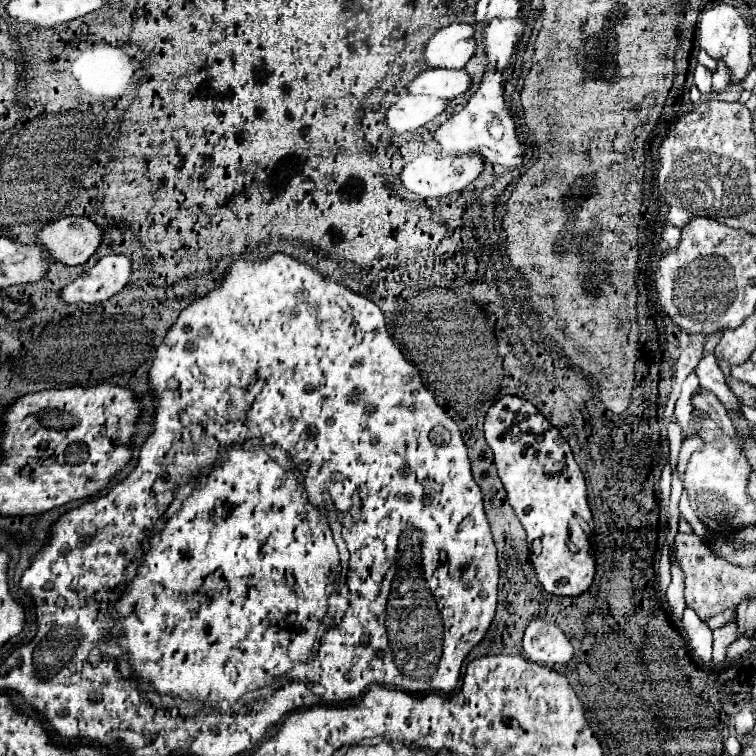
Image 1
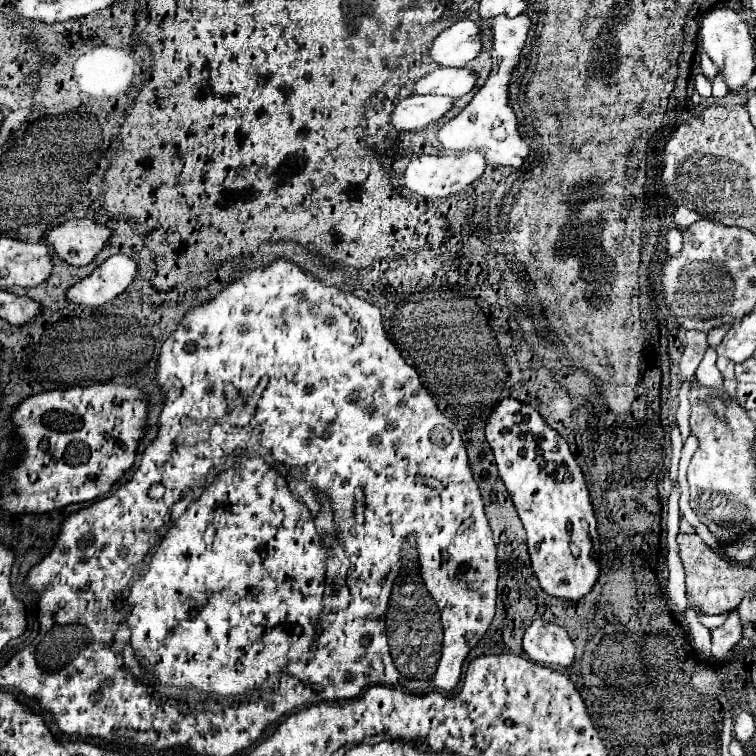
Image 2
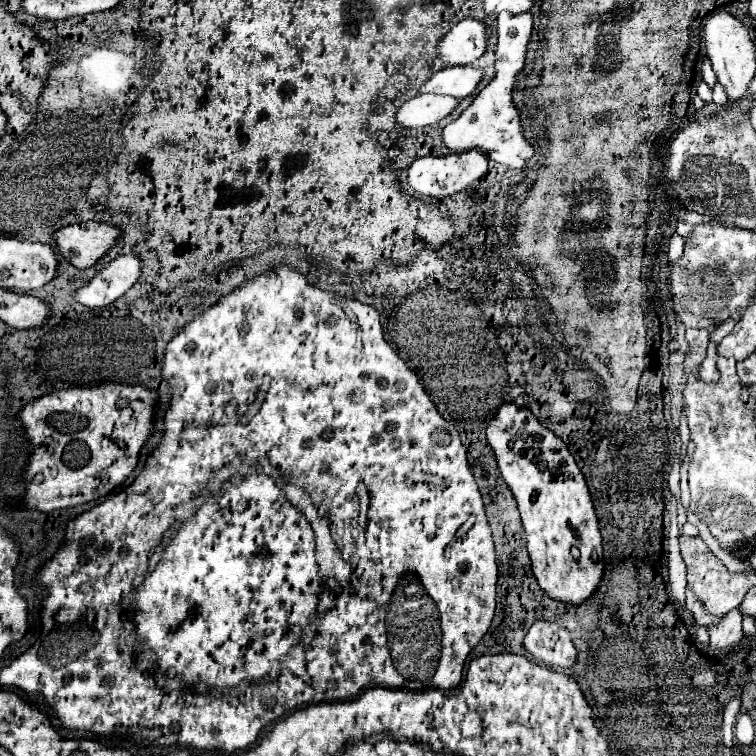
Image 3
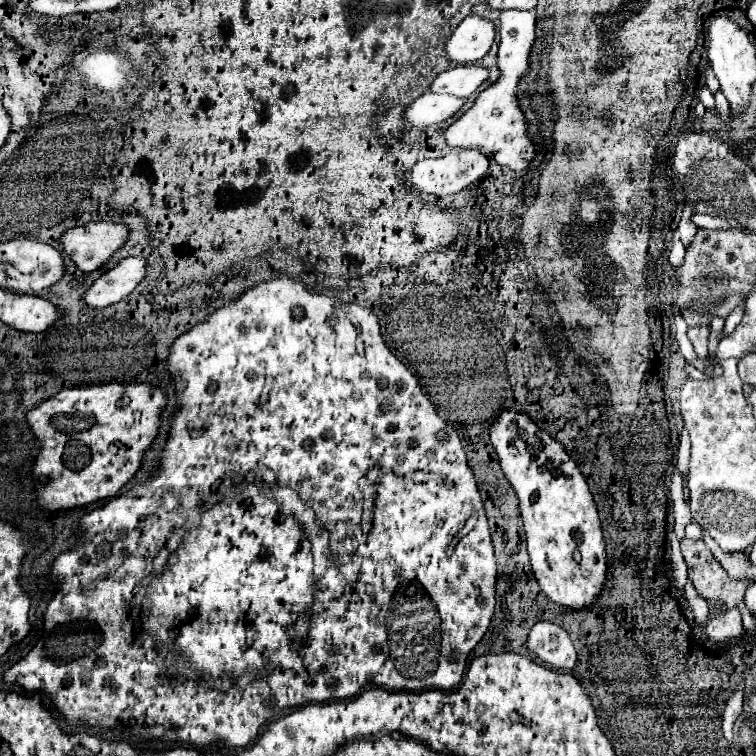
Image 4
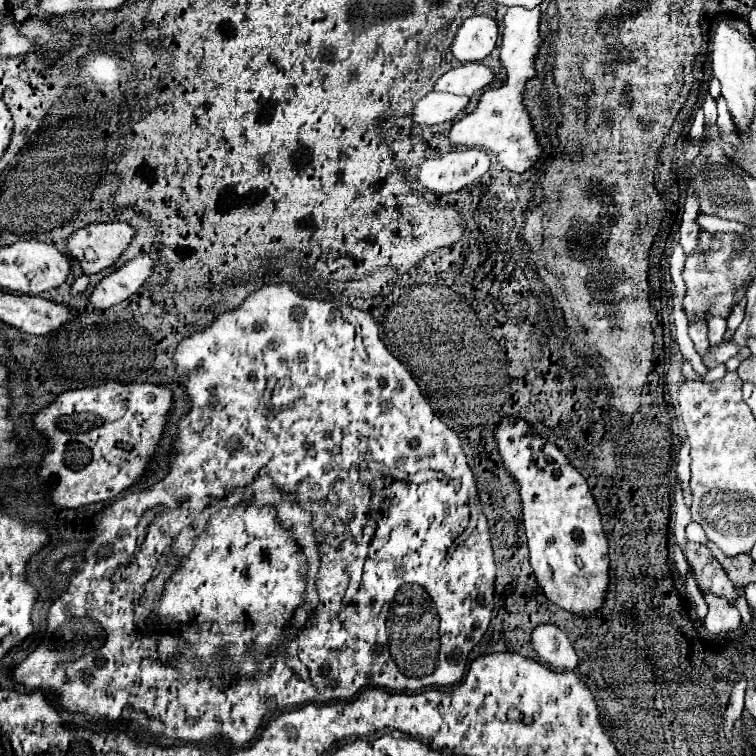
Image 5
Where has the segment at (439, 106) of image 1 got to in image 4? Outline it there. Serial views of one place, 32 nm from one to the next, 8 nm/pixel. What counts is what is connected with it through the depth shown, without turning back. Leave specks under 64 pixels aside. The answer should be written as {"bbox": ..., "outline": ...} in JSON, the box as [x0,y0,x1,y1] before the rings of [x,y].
{"bbox":[402,92,464,128],"outline":[[[426,92],[404,108],[402,118],[414,128],[424,128],[424,126],[440,124],[442,120],[450,118],[462,104],[464,104],[464,98]]]}

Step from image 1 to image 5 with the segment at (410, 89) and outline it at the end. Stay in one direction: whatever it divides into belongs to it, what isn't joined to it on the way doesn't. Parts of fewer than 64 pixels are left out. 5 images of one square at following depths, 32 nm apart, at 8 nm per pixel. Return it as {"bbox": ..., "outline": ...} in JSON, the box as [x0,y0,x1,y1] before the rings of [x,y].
{"bbox":[434,62,492,96],"outline":[[[470,62],[470,64],[460,64],[448,70],[446,74],[442,74],[436,80],[434,90],[458,94],[458,96],[472,96],[474,92],[488,86],[490,82],[492,82],[490,68],[480,62]]]}

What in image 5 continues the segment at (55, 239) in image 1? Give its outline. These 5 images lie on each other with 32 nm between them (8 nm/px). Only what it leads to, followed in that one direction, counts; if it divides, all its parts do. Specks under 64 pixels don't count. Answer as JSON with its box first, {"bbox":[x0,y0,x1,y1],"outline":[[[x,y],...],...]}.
{"bbox":[66,222,134,274],"outline":[[[126,222],[88,224],[66,238],[68,254],[80,264],[84,274],[108,268],[130,244],[134,230]]]}

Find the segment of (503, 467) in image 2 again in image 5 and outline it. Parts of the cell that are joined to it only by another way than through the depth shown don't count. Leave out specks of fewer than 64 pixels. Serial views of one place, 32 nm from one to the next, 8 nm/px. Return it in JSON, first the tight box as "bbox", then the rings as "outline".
{"bbox":[494,416,608,614],"outline":[[[504,416],[494,428],[494,442],[504,470],[518,484],[530,562],[540,588],[550,602],[572,614],[594,614],[602,606],[608,586],[608,542],[584,476],[554,442],[536,434],[524,418]]]}

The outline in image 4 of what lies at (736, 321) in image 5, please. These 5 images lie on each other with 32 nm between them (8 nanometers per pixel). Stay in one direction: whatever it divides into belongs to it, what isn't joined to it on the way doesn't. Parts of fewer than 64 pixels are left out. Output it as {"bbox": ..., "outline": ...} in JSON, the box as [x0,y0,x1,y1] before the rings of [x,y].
{"bbox":[721,304,745,338],"outline":[[[741,304],[740,306],[737,306],[728,316],[728,318],[725,320],[725,326],[721,333],[721,338],[724,336],[727,336],[728,334],[731,334],[736,326],[741,322],[743,315],[744,315],[745,306],[744,304]]]}

